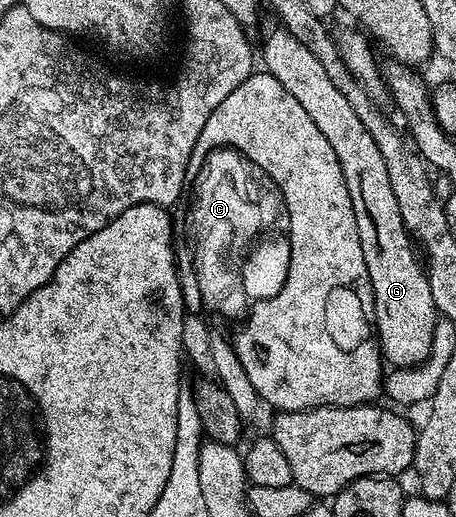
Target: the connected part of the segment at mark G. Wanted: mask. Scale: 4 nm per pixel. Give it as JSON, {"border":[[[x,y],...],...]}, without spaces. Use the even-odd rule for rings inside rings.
{"border":[[[278,29],[269,35],[264,45],[264,63],[265,70],[278,79],[280,84],[286,87],[286,91],[290,91],[294,99],[298,99],[298,103],[302,103],[306,115],[310,115],[310,119],[318,123],[318,131],[326,135],[326,143],[330,143],[330,147],[334,147],[334,155],[338,155],[338,163],[342,167],[342,179],[346,179],[346,191],[350,191],[350,204],[354,207],[354,219],[358,223],[358,239],[362,243],[366,271],[370,271],[376,312],[374,328],[383,360],[389,366],[398,369],[423,364],[430,355],[431,341],[434,339],[434,329],[438,320],[436,304],[434,295],[430,295],[430,283],[425,266],[414,248],[410,231],[402,223],[402,211],[398,207],[398,199],[394,199],[393,189],[390,188],[390,174],[386,172],[386,159],[382,159],[378,143],[374,143],[374,138],[370,136],[370,131],[366,131],[362,119],[354,115],[354,107],[350,107],[346,95],[342,95],[338,87],[334,87],[333,80],[326,74],[322,63],[287,30]]]}

